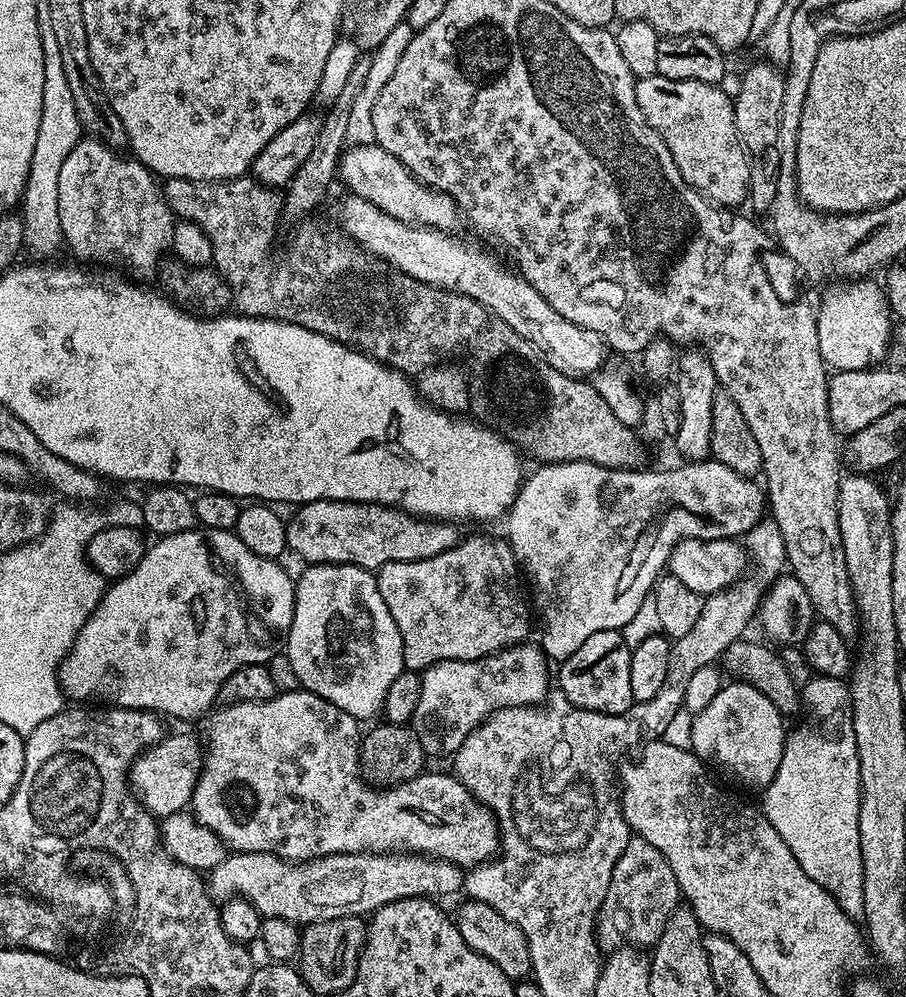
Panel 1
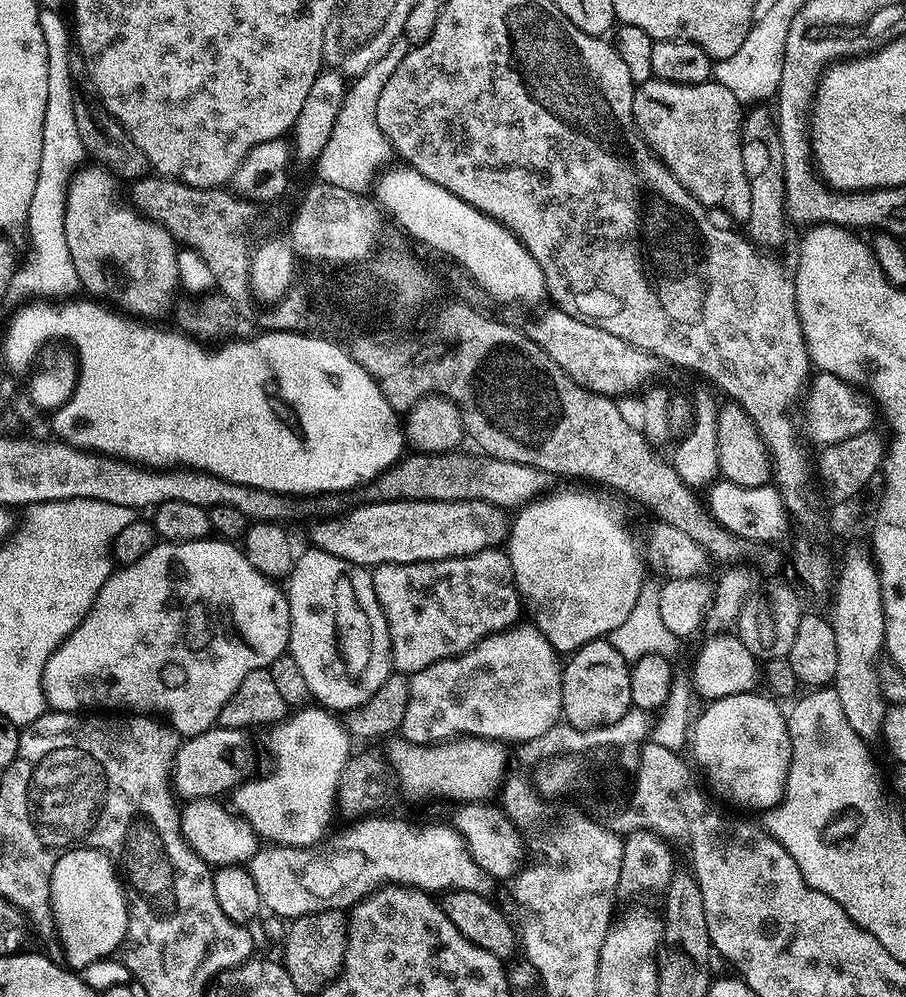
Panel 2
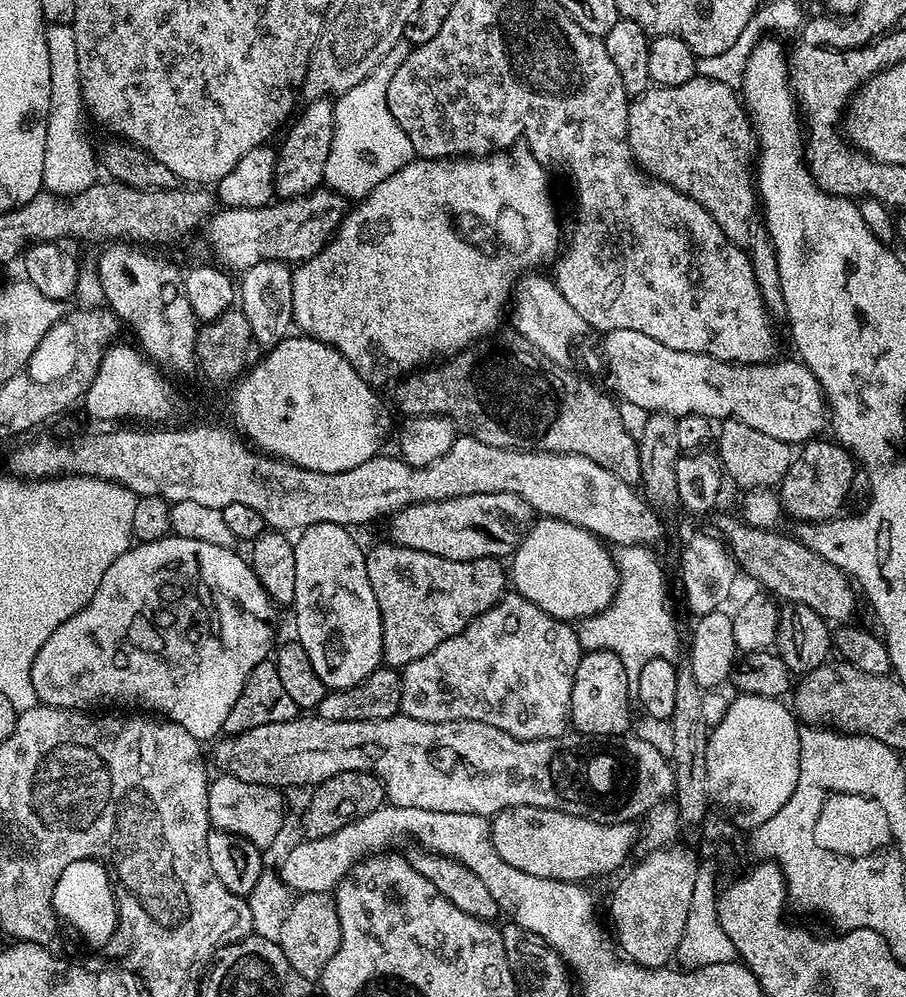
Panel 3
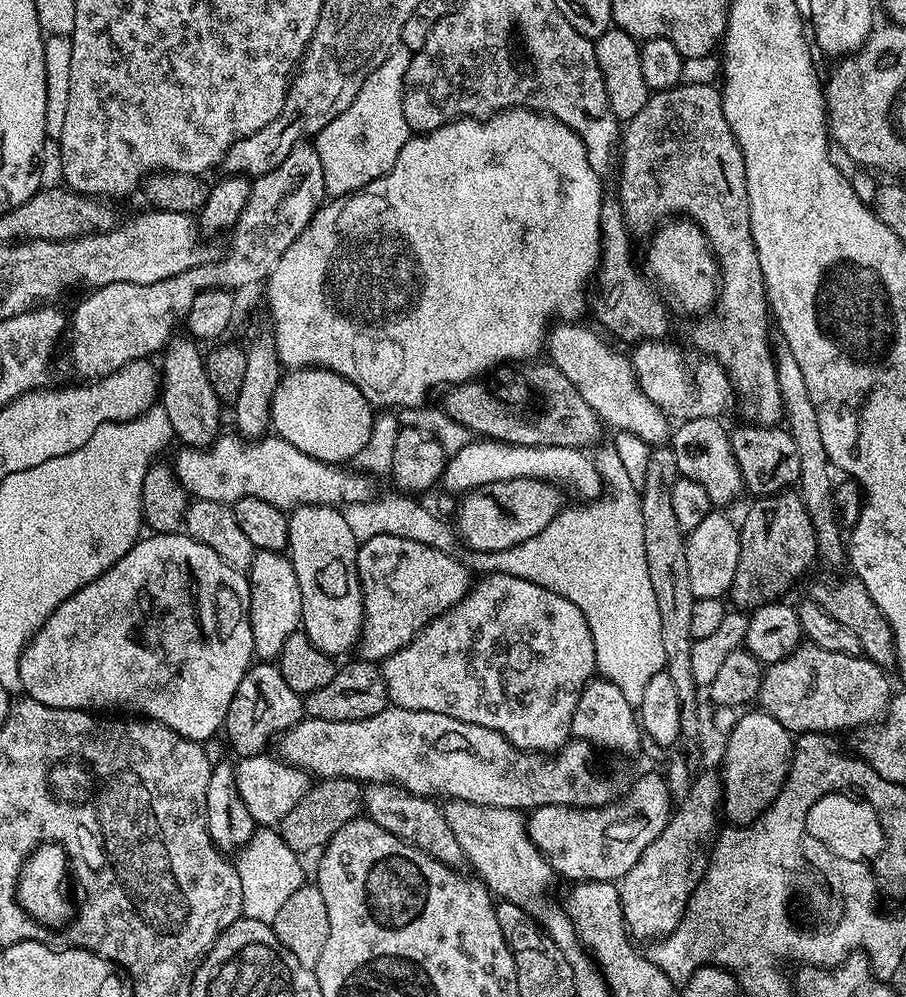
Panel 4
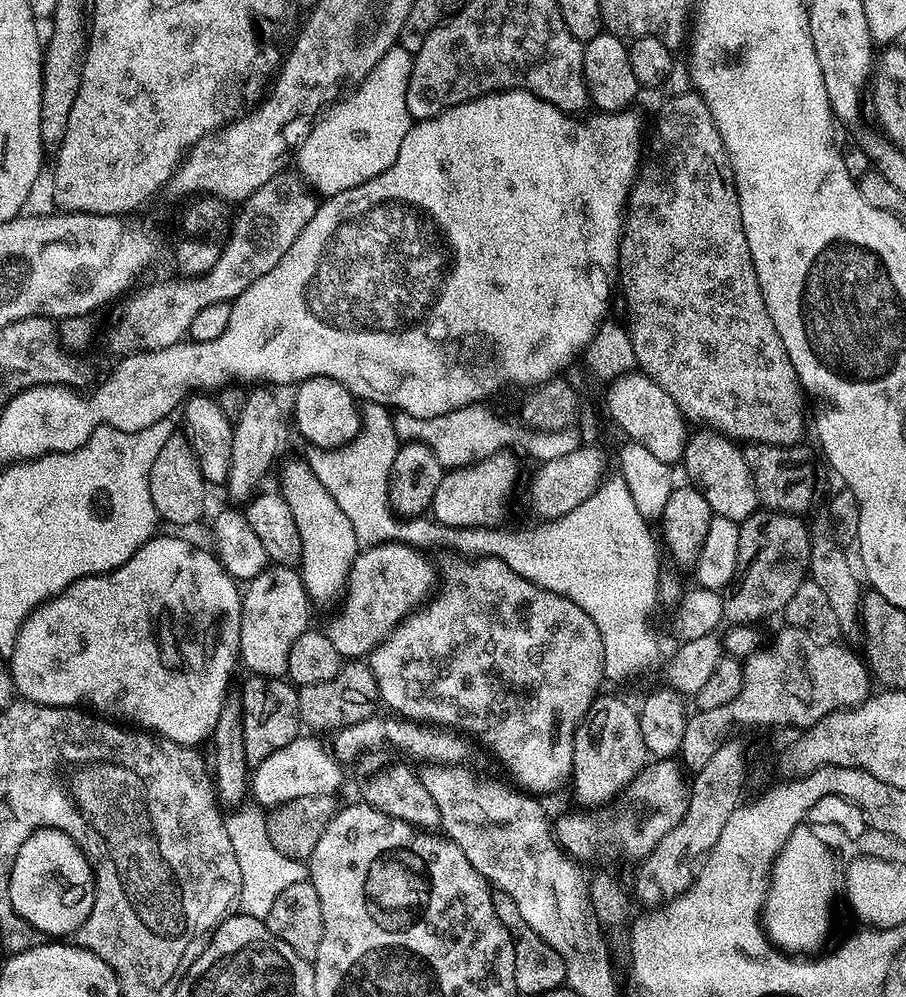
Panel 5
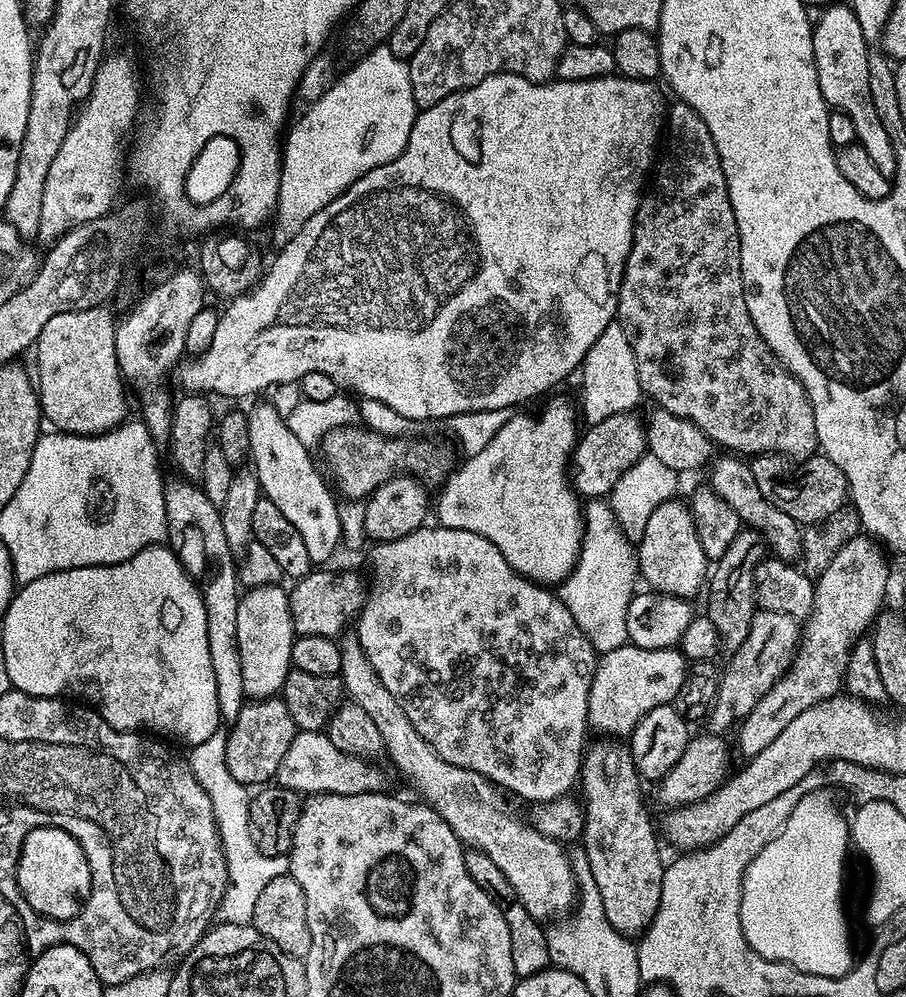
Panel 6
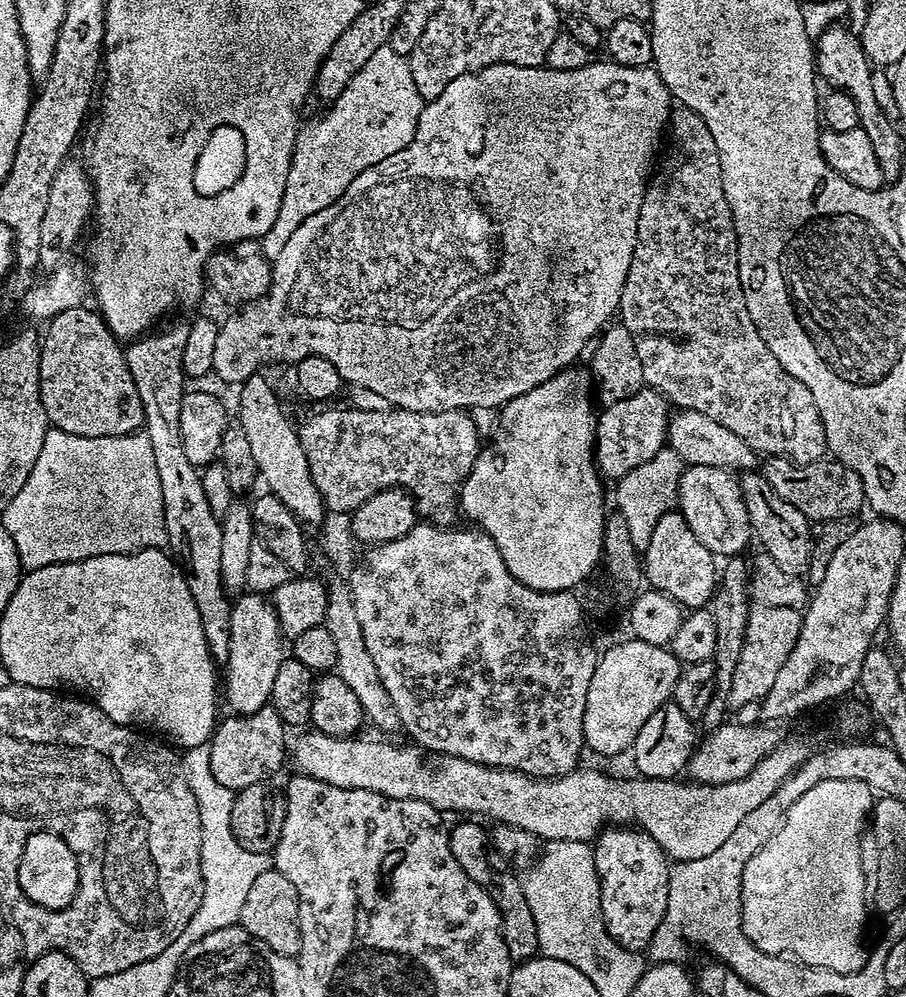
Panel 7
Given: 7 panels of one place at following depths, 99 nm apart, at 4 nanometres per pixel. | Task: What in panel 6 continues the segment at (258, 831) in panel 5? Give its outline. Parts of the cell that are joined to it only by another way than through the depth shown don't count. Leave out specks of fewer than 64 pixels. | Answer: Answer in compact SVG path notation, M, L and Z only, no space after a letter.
M218 730L206 738L206 742L198 742L191 745L186 759L194 778L210 794L210 806L214 806L214 818L220 831L220 838L224 846L226 858L226 870L228 871L228 885L226 886L221 905L228 904L229 921L238 924L251 924L254 918L254 906L258 903L258 897L262 894L266 882L270 882L279 876L289 875L287 856L267 856L258 850L258 846L252 837L250 830L250 799L249 789L234 774L230 774L230 766L226 766L226 742L227 735Z

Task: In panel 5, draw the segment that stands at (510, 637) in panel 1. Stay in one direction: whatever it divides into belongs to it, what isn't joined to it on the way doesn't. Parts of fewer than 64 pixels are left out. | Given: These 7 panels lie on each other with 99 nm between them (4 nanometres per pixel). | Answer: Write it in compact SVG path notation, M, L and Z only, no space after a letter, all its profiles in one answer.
M379 544L357 551L342 596L344 612L326 625L330 642L338 646L340 656L367 657L409 612L425 601L434 586L434 572L432 576L432 566L424 556L423 551L409 544Z

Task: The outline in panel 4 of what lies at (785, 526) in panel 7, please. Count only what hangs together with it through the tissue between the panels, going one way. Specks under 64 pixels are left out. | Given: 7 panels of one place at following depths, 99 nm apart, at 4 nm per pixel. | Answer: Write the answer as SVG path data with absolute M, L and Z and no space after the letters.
M715 416L680 422L675 425L670 438L679 475L683 479L698 482L716 506L734 503L741 492L739 487L738 489L720 488L723 484L741 483L738 462L734 462L734 452L730 450L729 429L727 427L724 429L720 422Z

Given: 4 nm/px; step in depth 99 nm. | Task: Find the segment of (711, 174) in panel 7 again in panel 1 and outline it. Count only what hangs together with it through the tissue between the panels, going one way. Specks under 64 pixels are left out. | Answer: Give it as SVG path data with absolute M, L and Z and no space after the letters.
M659 74L641 76L636 81L638 106L649 126L666 142L682 178L705 200L736 210L743 200L745 203L749 199L752 165L736 134L733 97L722 89L696 80L671 80Z

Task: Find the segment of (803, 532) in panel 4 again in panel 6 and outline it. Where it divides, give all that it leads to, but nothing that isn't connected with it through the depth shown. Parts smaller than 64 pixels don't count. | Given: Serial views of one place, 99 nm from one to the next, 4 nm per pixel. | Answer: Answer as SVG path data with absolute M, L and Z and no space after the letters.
M741 530L734 538L734 542L730 542L726 554L722 554L722 558L715 561L714 571L706 588L706 593L708 592L706 614L710 622L714 622L714 630L718 630L725 653L736 652L738 646L746 642L746 634L750 634L750 622L758 611L755 570L765 559L764 537L756 530Z

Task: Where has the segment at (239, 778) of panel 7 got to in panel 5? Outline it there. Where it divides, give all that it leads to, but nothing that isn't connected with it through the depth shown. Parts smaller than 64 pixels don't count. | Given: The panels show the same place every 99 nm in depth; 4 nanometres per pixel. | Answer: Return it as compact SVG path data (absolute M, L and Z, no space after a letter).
M249 675L240 692L244 707L242 734L246 737L246 762L249 766L261 764L274 750L282 750L301 735L298 691L287 679L275 676Z

